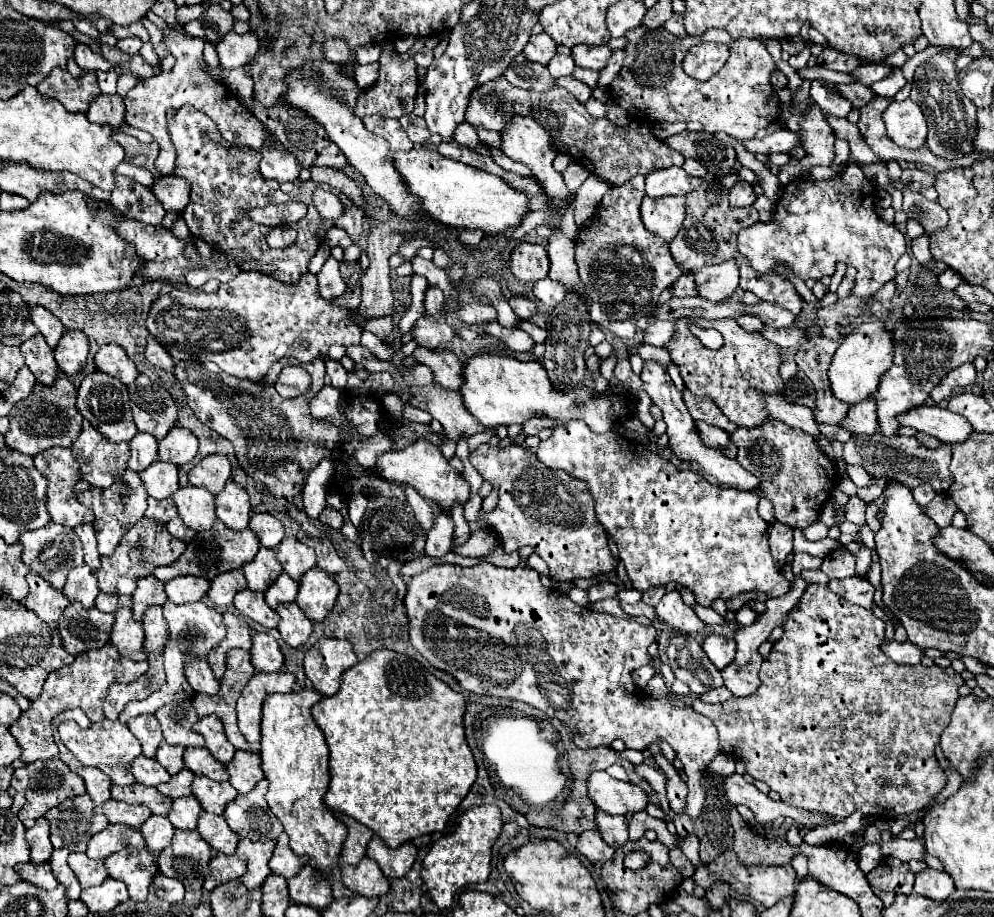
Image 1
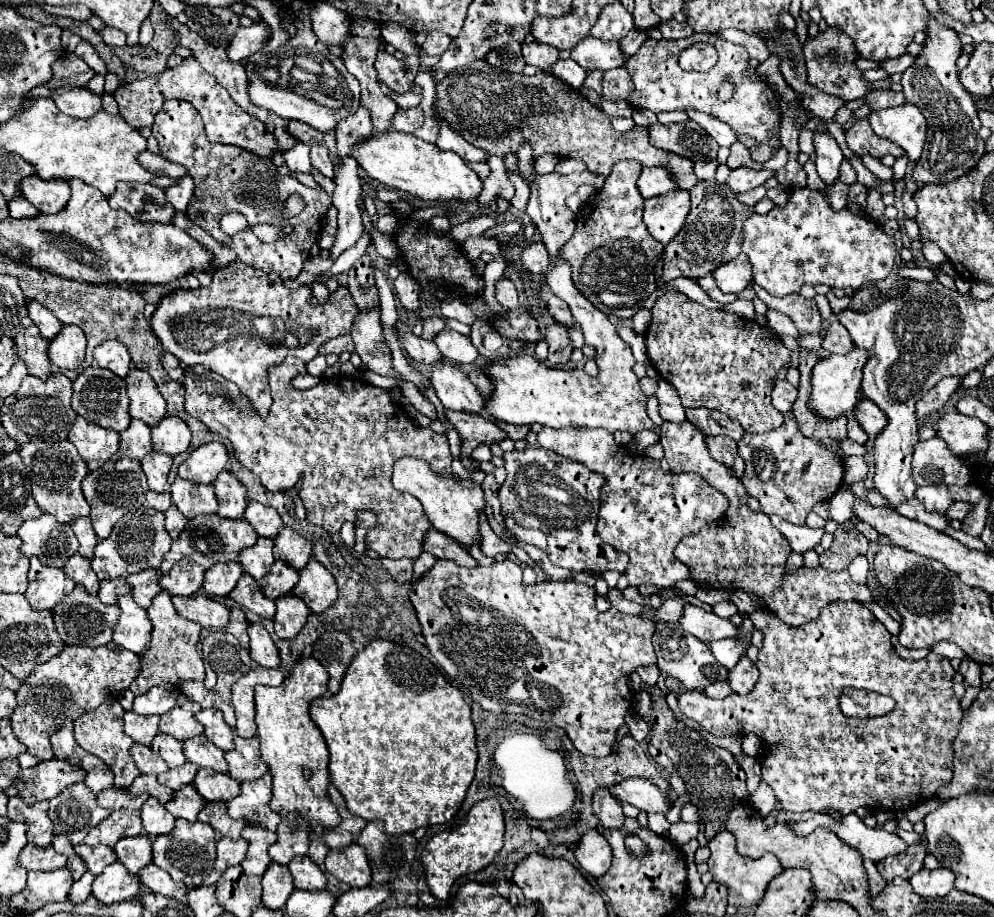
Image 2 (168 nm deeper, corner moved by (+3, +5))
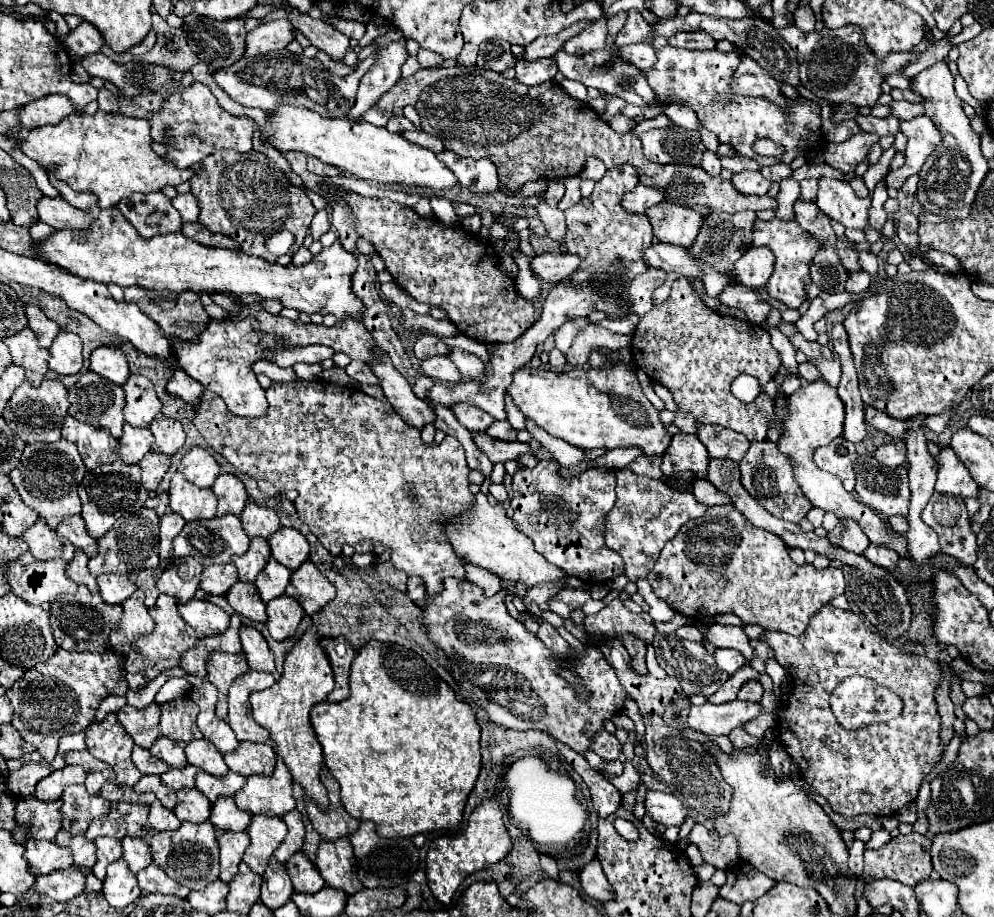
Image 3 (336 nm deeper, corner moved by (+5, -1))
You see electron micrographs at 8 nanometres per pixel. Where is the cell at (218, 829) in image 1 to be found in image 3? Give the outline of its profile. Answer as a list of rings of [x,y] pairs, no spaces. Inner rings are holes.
[[[222,796],[214,802],[210,822],[224,832],[244,832],[250,826],[252,814],[248,810],[242,810],[236,806],[234,798]]]

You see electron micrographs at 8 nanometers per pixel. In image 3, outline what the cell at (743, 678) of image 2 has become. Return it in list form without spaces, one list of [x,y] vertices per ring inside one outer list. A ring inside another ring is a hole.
[[[752,682],[752,684],[744,684],[738,698],[740,700],[748,700],[748,702],[760,702],[764,690],[762,690],[762,684],[760,682]]]

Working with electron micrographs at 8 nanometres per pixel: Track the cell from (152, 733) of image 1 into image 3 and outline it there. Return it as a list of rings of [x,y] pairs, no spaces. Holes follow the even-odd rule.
[[[152,702],[144,710],[138,710],[134,706],[124,706],[118,712],[118,720],[126,728],[126,732],[132,736],[132,740],[142,748],[150,748],[152,742],[160,738],[160,728],[158,728],[160,706],[156,702]]]

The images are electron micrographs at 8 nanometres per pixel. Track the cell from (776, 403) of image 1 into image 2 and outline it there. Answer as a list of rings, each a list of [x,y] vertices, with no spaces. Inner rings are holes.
[[[844,438],[838,446],[842,446],[840,450],[842,450],[842,454],[846,454],[846,456],[850,456],[850,454],[864,456],[864,454],[866,454],[866,446],[860,446],[858,442],[854,442],[854,440],[850,440],[850,438]]]

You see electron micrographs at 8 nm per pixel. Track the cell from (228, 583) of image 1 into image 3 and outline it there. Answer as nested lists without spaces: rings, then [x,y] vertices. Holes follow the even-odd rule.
[[[212,564],[200,574],[200,588],[212,596],[224,596],[234,582],[238,582],[234,564]]]

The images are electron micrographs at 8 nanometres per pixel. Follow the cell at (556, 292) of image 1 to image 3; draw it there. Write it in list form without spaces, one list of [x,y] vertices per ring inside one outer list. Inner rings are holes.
[[[588,318],[568,320],[566,324],[562,324],[562,328],[558,328],[558,332],[554,334],[554,344],[556,344],[556,348],[558,348],[562,354],[566,354],[566,352],[568,352],[568,348],[572,346],[572,342],[574,342],[576,334],[578,334],[584,326],[588,326],[588,324],[590,324],[590,320],[588,320]]]

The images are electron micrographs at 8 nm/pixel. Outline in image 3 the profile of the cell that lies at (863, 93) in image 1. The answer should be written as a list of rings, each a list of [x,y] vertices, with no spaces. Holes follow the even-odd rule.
[[[892,102],[892,114],[902,118],[902,120],[912,120],[916,116],[924,114],[924,106],[922,104],[912,104],[912,102]]]

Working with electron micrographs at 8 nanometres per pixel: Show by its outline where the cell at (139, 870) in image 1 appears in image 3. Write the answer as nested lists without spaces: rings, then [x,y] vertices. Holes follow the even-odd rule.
[[[124,838],[122,848],[124,848],[122,858],[128,862],[132,872],[140,872],[152,864],[150,844],[144,842],[142,838]]]

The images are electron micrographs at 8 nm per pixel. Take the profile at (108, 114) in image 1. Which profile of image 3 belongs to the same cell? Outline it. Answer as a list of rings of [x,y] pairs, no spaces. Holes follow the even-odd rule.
[[[46,96],[42,100],[34,100],[22,106],[18,114],[18,122],[24,128],[32,130],[44,124],[58,124],[64,116],[70,114],[76,114],[76,110],[70,104],[70,100],[66,100],[66,96]]]

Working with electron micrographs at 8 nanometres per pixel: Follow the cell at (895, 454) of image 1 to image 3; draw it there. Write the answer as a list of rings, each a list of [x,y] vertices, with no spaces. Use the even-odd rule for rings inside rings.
[[[942,448],[940,456],[936,458],[938,464],[938,480],[936,492],[954,494],[958,498],[978,498],[978,484],[972,480],[968,468],[958,460],[954,450]]]

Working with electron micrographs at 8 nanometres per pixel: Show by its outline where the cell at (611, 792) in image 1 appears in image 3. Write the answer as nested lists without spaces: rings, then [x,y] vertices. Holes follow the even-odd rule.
[[[650,790],[646,796],[646,812],[664,826],[682,826],[688,818],[688,808],[672,794]]]

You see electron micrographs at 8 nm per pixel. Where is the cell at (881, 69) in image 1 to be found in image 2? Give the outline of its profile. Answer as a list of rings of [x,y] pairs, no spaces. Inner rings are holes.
[[[902,54],[900,58],[888,58],[888,60],[882,60],[882,62],[880,62],[880,68],[882,68],[888,76],[892,76],[892,74],[896,74],[896,72],[904,72],[912,62],[914,62],[914,56]]]

